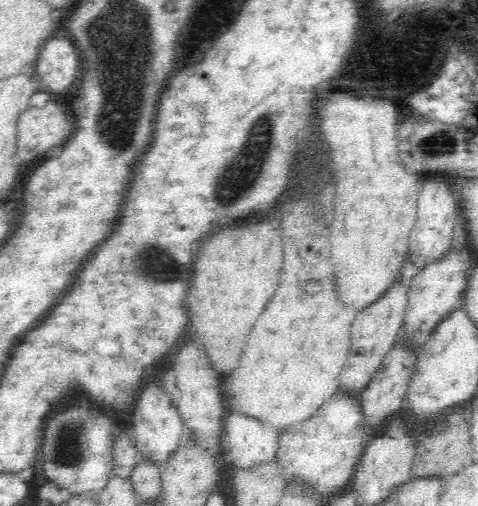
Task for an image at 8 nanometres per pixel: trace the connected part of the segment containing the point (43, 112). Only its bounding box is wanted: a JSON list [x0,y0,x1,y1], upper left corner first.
[18,102,74,160]

